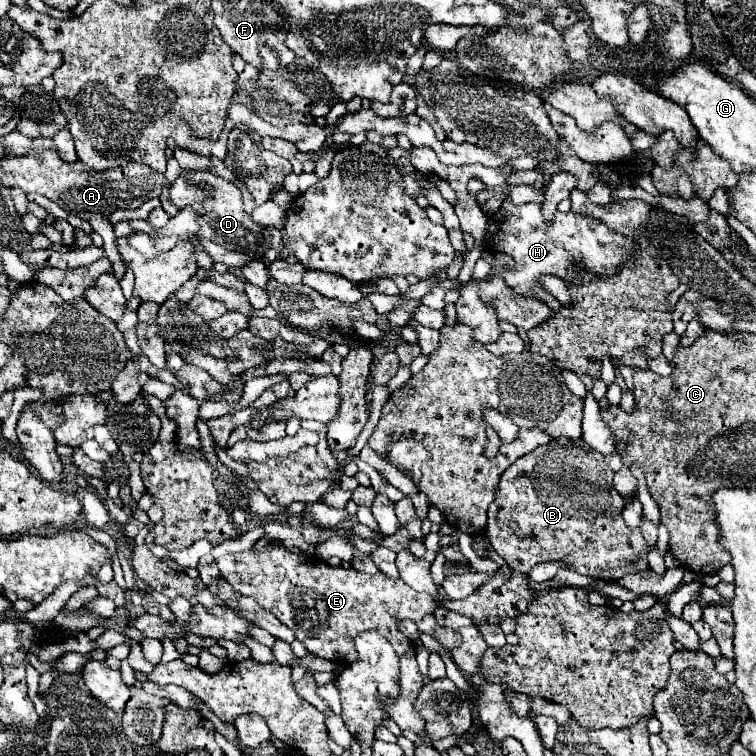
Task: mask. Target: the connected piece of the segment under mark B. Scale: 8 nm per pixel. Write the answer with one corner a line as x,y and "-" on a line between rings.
559,437
519,457
505,469
497,487
497,497
489,505
485,535
507,565
521,573
529,573
531,567
541,561
557,559
569,563
569,567
581,575
617,581
623,575
645,571
649,553
649,545
641,531
625,525
621,517
623,507
625,501
615,491
613,471
607,467
603,455
591,449
583,439

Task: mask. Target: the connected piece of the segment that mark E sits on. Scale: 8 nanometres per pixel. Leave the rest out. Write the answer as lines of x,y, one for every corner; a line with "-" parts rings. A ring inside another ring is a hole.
265,545
259,553
253,551
243,551
243,553
231,553
225,555
217,561
219,565
219,573
221,577
233,585
233,589
241,595
251,595
257,599
257,603
269,611
273,611
273,615
285,623
287,627
293,629
295,637
307,647
307,651
311,651
317,657
329,659
337,665
349,665
353,661
357,661
357,649
355,649
355,635
361,631
377,631
381,633
395,649
397,657
399,657
399,695
393,703
385,701
383,707
389,713
389,717
401,727
401,729
409,729
409,731
419,731
425,727
425,719
421,719
421,715
415,711
415,699
419,695
419,689
423,687
423,675
419,673
417,661
415,661
415,645
399,631
399,621
403,619
413,619
415,623
429,615
435,613
437,609
437,601
427,595
427,593
419,593
415,589
411,589
409,585
405,585
401,579
393,581
389,579
385,573
375,573
375,575
367,575
354,569
343,569
343,567
331,567
327,565
323,559
315,557
315,555
299,555
293,553
285,547
271,547

